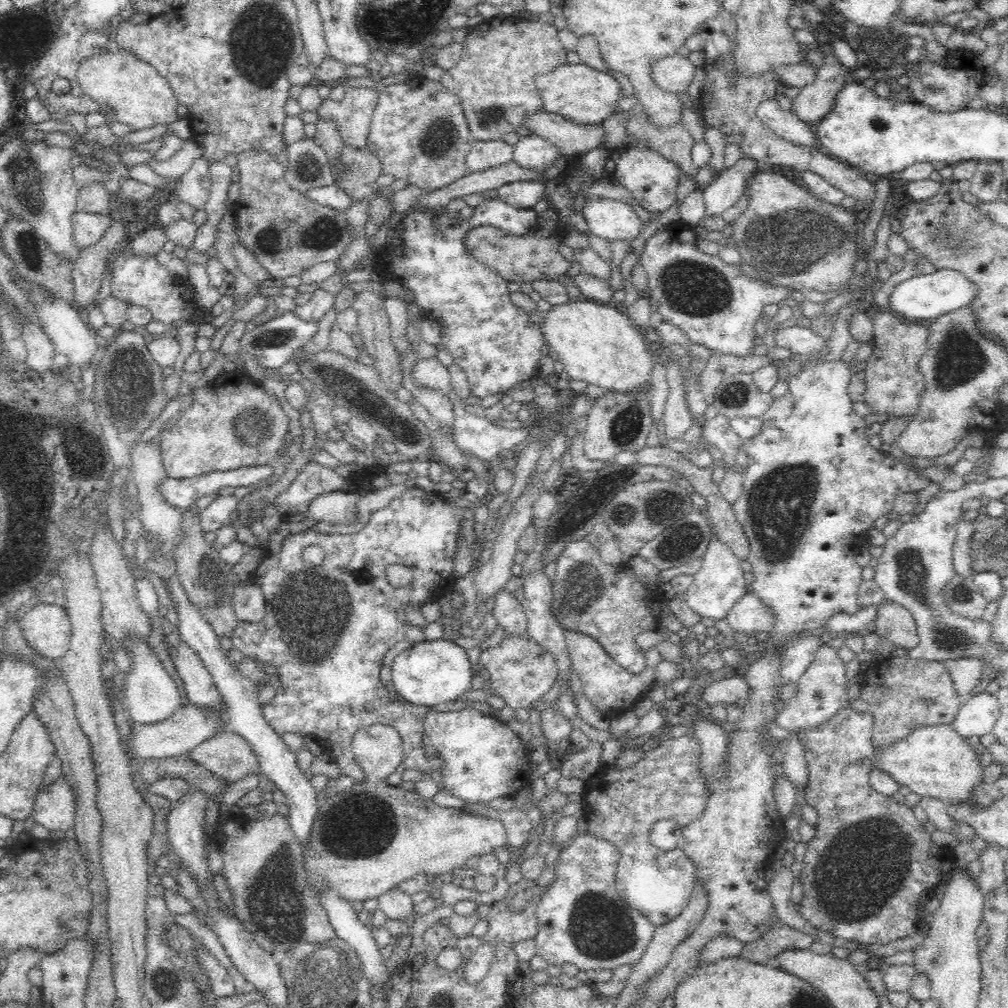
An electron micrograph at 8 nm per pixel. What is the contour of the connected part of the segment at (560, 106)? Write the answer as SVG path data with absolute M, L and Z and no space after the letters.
M562 66L556 72L552 72L550 76L540 76L536 82L536 90L540 94L544 112L562 116L570 122L576 124L586 124L586 126L600 126L604 124L604 120L608 120L614 112L618 102L622 100L622 86L616 78L612 78L610 74L598 72L592 66Z

